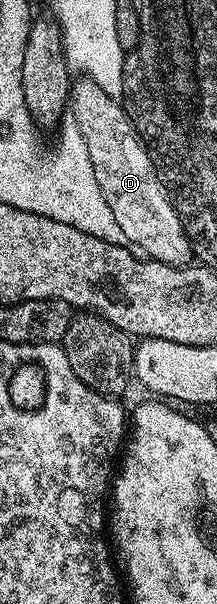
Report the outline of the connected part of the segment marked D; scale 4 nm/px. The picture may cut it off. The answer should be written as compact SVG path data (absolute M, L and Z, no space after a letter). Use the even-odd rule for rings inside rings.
M79 78L73 84L69 112L70 115L75 115L72 116L73 123L81 130L81 138L85 138L85 150L89 150L89 162L93 162L97 186L101 186L101 194L105 202L109 202L109 210L113 210L114 224L121 226L123 240L138 249L144 257L157 262L176 266L190 265L193 260L193 245L183 228L183 218L177 214L173 206L171 193L157 178L155 167L147 153L147 146L135 131L135 124L127 115L126 107L108 89L97 86L97 82Z

